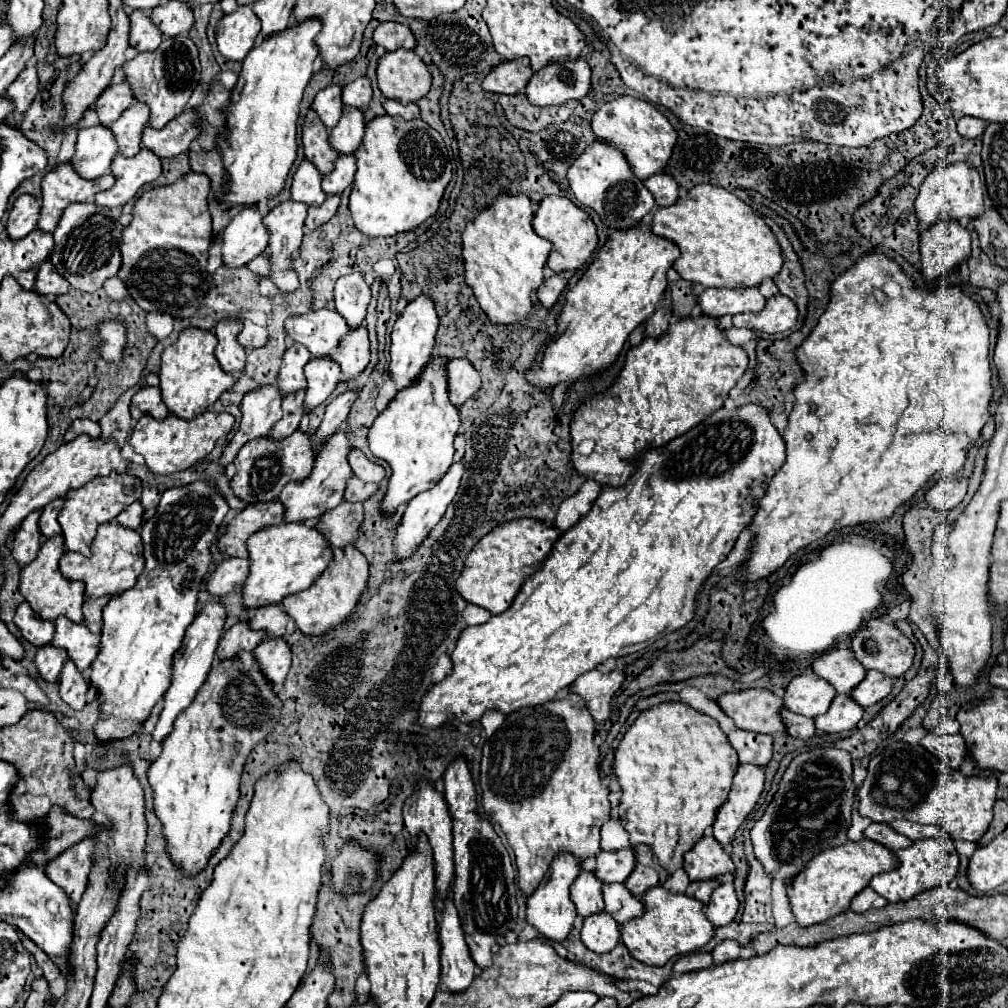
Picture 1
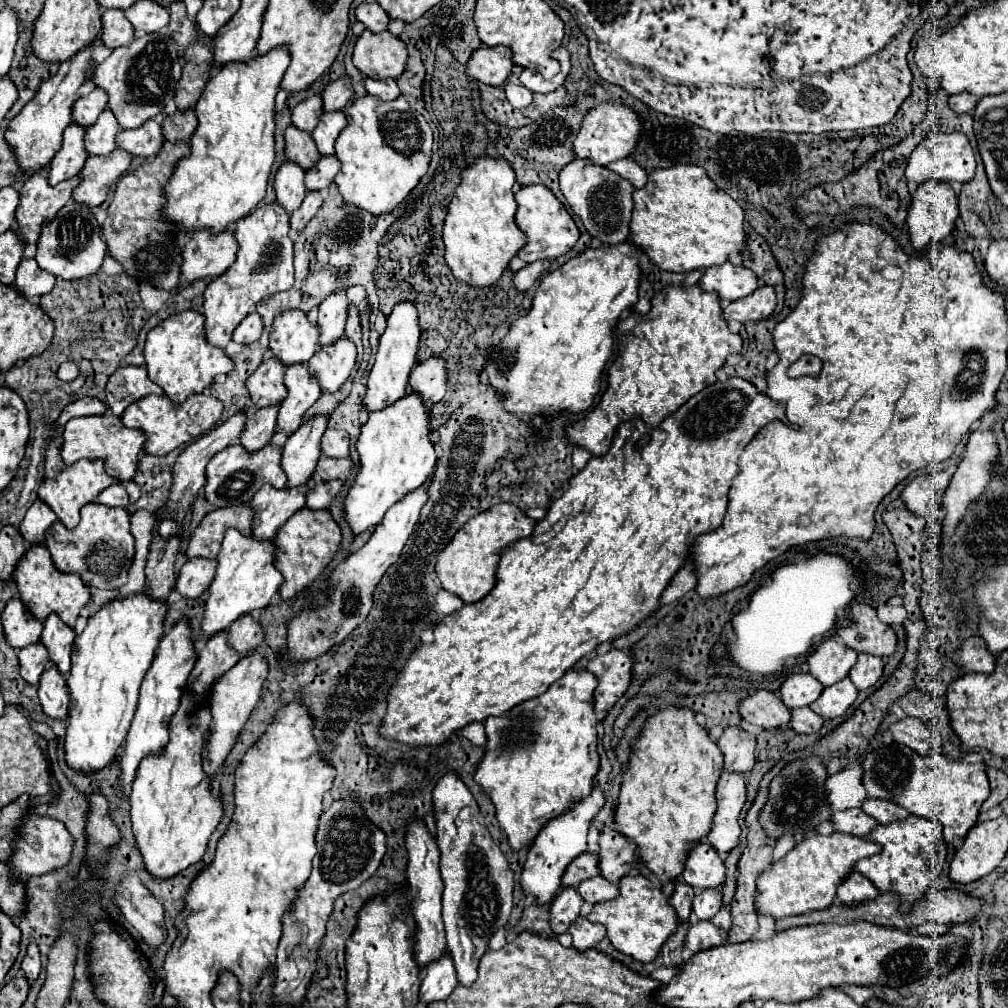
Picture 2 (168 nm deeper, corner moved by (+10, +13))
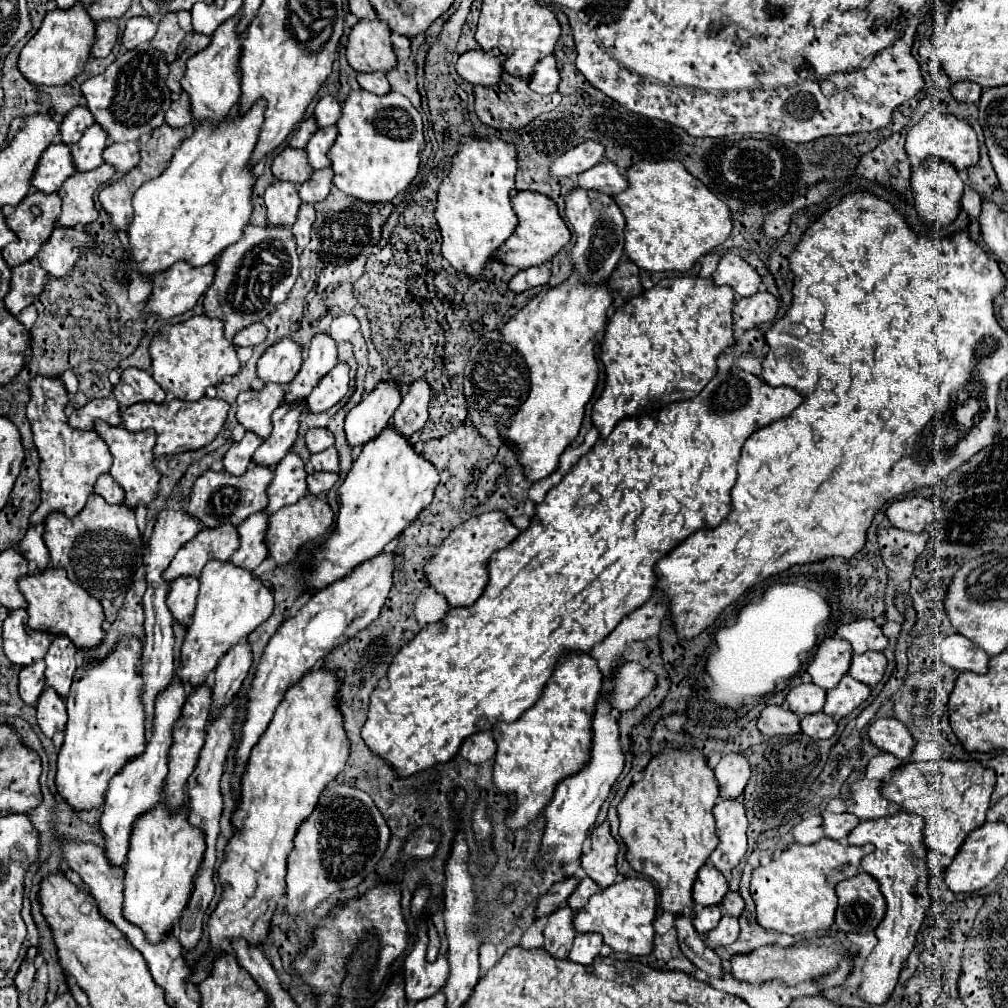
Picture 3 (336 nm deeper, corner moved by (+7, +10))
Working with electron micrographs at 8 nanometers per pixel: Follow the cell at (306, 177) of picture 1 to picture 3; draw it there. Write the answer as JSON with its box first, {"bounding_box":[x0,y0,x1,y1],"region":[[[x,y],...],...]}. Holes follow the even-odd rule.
{"bounding_box":[263,183,301,227],"region":[[[273,183],[271,187],[267,187],[263,199],[267,207],[267,219],[271,225],[291,227],[295,223],[301,199],[293,183]]]}

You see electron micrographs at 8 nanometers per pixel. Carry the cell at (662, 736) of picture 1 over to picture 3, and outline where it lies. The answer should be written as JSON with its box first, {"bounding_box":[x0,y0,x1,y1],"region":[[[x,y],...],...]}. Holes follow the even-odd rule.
{"bounding_box":[617,749,729,915],"region":[[[667,749],[649,761],[643,781],[629,787],[617,805],[621,819],[619,835],[627,847],[625,857],[635,871],[649,875],[657,883],[663,911],[673,915],[695,915],[695,903],[703,907],[721,905],[729,891],[725,877],[707,863],[707,857],[719,843],[713,819],[717,797],[719,787],[715,785],[713,769],[709,769],[705,757],[697,749]]]}

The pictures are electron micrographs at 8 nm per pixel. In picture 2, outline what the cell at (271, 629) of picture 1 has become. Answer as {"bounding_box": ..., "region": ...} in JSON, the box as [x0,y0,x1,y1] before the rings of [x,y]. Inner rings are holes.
{"bounding_box":[228,614,264,656],"region":[[[244,614],[244,618],[232,622],[228,640],[240,656],[246,656],[248,652],[256,650],[264,640],[264,628],[252,614]]]}

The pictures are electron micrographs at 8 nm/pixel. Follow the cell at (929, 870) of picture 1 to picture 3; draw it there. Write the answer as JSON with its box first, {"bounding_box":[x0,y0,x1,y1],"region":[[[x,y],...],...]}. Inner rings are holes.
{"bounding_box":[847,811,931,1005],"region":[[[899,811],[891,817],[881,817],[881,819],[869,819],[869,821],[859,821],[859,825],[847,835],[849,843],[873,843],[877,851],[873,851],[871,855],[865,857],[865,871],[869,875],[873,875],[879,885],[881,885],[881,893],[887,901],[887,913],[885,919],[881,921],[881,925],[875,929],[875,935],[879,939],[879,943],[873,947],[871,955],[865,959],[863,965],[863,981],[857,989],[859,999],[863,999],[869,1005],[883,1005],[887,1003],[887,999],[891,997],[899,973],[905,967],[905,961],[915,945],[915,935],[921,927],[921,921],[925,917],[927,907],[931,905],[931,895],[929,895],[929,883],[927,883],[927,875],[925,875],[925,867],[927,867],[927,851],[921,845],[923,841],[923,819],[919,815],[909,815],[907,811]]]}

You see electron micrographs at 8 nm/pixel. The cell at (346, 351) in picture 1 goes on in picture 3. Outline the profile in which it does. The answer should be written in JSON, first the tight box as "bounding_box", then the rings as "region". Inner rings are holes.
{"bounding_box":[307,365,349,413],"region":[[[335,365],[307,397],[307,411],[323,413],[337,405],[349,391],[349,367]]]}

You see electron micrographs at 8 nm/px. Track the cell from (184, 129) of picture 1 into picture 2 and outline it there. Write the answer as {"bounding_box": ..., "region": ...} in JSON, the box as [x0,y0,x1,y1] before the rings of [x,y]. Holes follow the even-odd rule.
{"bounding_box":[116,120,164,156],"region":[[[148,120],[140,128],[120,130],[116,136],[116,144],[118,148],[128,150],[136,156],[156,156],[160,152],[160,146],[164,144],[162,124],[158,124],[156,120]]]}

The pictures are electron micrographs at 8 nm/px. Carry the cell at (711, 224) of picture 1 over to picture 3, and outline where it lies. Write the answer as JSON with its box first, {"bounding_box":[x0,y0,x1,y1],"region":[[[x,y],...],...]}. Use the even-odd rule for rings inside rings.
{"bounding_box":[615,161,731,271],"region":[[[639,161],[625,171],[629,187],[615,195],[615,203],[625,215],[625,253],[645,271],[689,271],[693,263],[723,243],[731,233],[729,207],[717,199],[699,179],[695,179],[679,161]]]}

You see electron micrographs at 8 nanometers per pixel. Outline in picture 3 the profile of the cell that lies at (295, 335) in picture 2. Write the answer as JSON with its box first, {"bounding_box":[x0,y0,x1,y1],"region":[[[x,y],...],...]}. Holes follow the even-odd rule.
{"bounding_box":[257,339,301,383],"region":[[[291,339],[271,345],[257,361],[257,377],[263,383],[289,383],[301,369],[301,347]]]}

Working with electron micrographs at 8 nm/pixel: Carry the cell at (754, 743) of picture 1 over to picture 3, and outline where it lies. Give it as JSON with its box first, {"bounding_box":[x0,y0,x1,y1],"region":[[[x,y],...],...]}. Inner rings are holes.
{"bounding_box":[713,753,751,799],"region":[[[731,753],[731,755],[721,757],[713,773],[719,783],[719,799],[735,799],[743,793],[749,781],[751,769],[749,769],[749,761],[745,755]]]}

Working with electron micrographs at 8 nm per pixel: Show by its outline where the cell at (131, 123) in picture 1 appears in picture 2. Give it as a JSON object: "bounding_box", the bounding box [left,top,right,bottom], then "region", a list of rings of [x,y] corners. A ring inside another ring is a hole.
{"bounding_box":[86,110,120,156],"region":[[[104,110],[96,124],[86,130],[86,150],[88,154],[100,154],[106,156],[112,150],[116,150],[116,134],[120,132],[120,126],[116,126],[116,116],[112,110]]]}

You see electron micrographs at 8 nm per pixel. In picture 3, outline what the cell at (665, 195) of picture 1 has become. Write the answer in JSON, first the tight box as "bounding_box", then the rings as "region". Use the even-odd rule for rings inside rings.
{"bounding_box":[577,161,627,195],"region":[[[601,161],[599,165],[577,175],[577,187],[585,191],[593,189],[607,195],[617,195],[623,189],[627,189],[627,179],[623,177],[623,173],[617,171],[617,167],[611,161]]]}

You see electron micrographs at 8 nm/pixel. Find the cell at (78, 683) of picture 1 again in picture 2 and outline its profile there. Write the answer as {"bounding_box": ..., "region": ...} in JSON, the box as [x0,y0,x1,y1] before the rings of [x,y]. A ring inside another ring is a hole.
{"bounding_box":[38,666,68,718],"region":[[[50,666],[44,670],[40,676],[40,686],[38,686],[38,698],[40,704],[50,718],[66,718],[68,716],[68,684],[66,678],[56,670],[56,666]]]}

